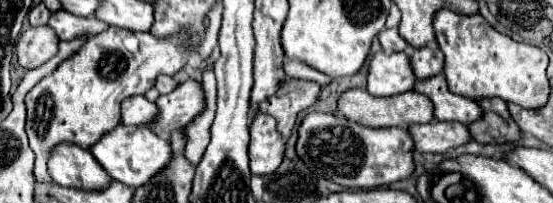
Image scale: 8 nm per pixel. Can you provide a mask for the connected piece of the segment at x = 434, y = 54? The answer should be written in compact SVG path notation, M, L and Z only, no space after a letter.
M431 46L431 48L421 48L421 50L413 50L413 56L411 56L411 64L415 68L415 76L419 80L427 80L431 76L437 76L443 72L443 64L445 64L445 58L443 58L443 52L437 48L437 46Z

